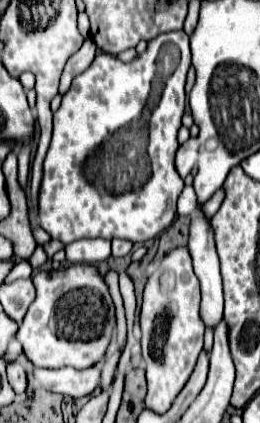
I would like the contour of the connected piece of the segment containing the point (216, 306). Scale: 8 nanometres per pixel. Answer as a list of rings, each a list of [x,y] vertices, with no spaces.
[[[199,208],[191,218],[187,246],[193,258],[193,270],[201,282],[201,320],[205,326],[215,328],[223,320],[223,284],[211,224]]]

